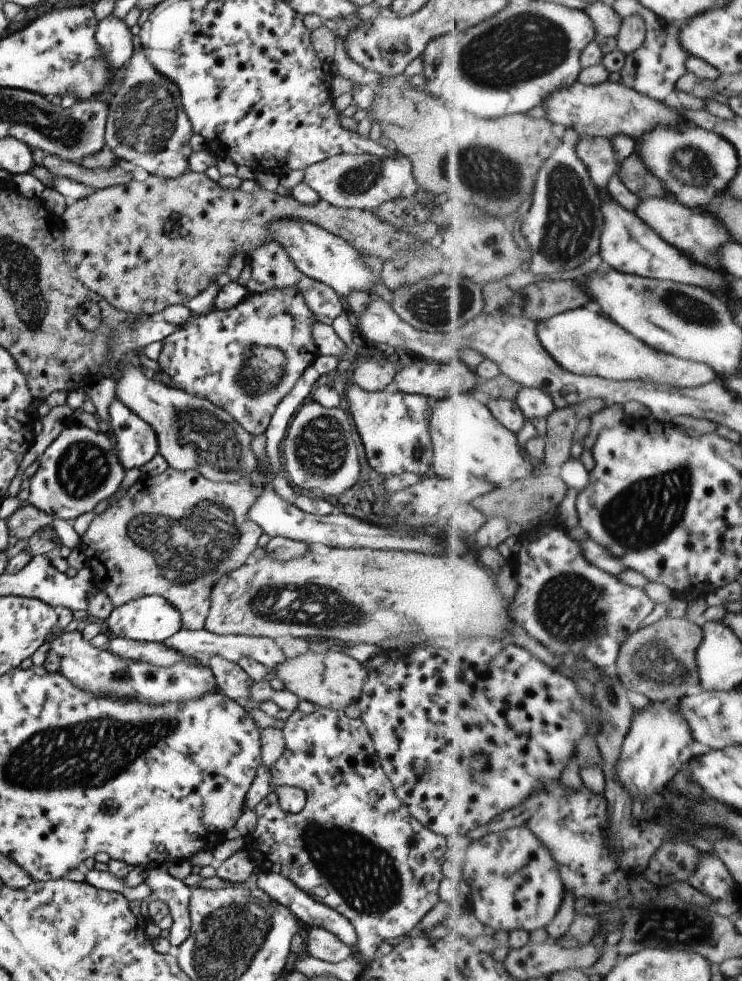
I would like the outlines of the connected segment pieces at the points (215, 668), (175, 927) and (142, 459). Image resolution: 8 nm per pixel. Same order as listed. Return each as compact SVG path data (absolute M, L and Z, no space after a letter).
M211 657L207 661L207 666L214 676L214 681L219 691L227 698L239 703L256 722L259 730L265 727L275 727L282 729L284 722L276 720L275 717L266 716L258 710L257 705L249 702L250 678L245 674L238 663L232 663L221 657Z
M151 867L147 871L147 886L150 888L148 901L163 901L171 916L172 925L168 929L167 940L171 948L177 948L190 933L190 918L188 917L188 898L190 890L181 877L172 877L166 867Z
M117 399L108 408L111 433L115 437L117 458L122 467L139 468L158 453L156 434L142 418Z

